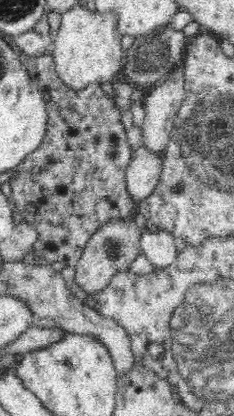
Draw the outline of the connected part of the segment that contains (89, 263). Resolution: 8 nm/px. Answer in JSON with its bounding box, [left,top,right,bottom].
[74,219,142,293]

